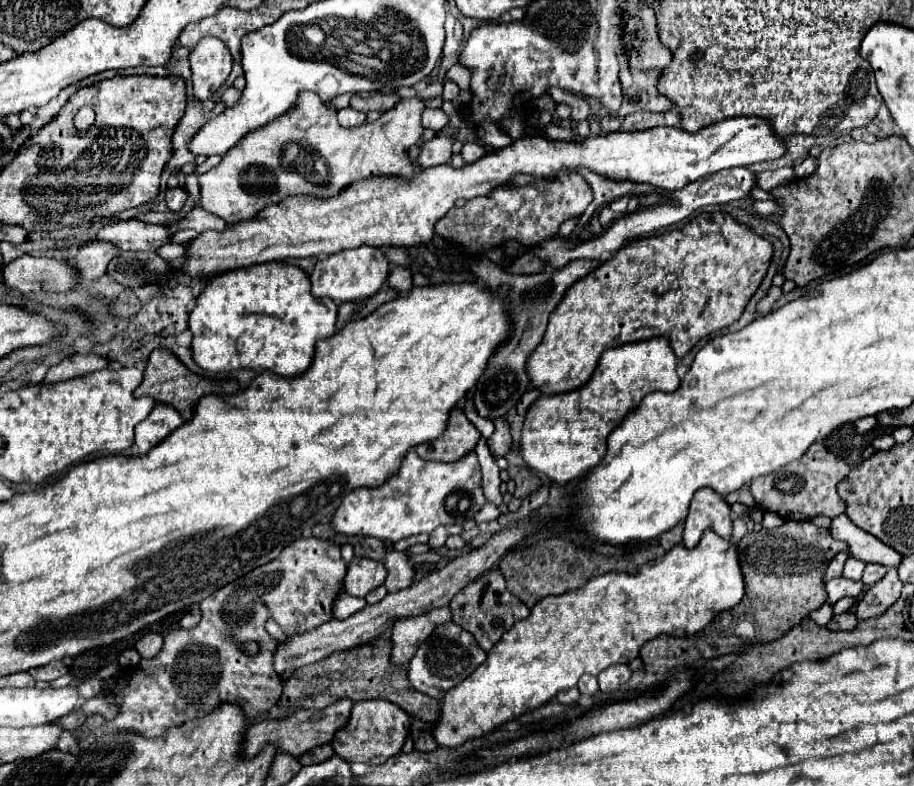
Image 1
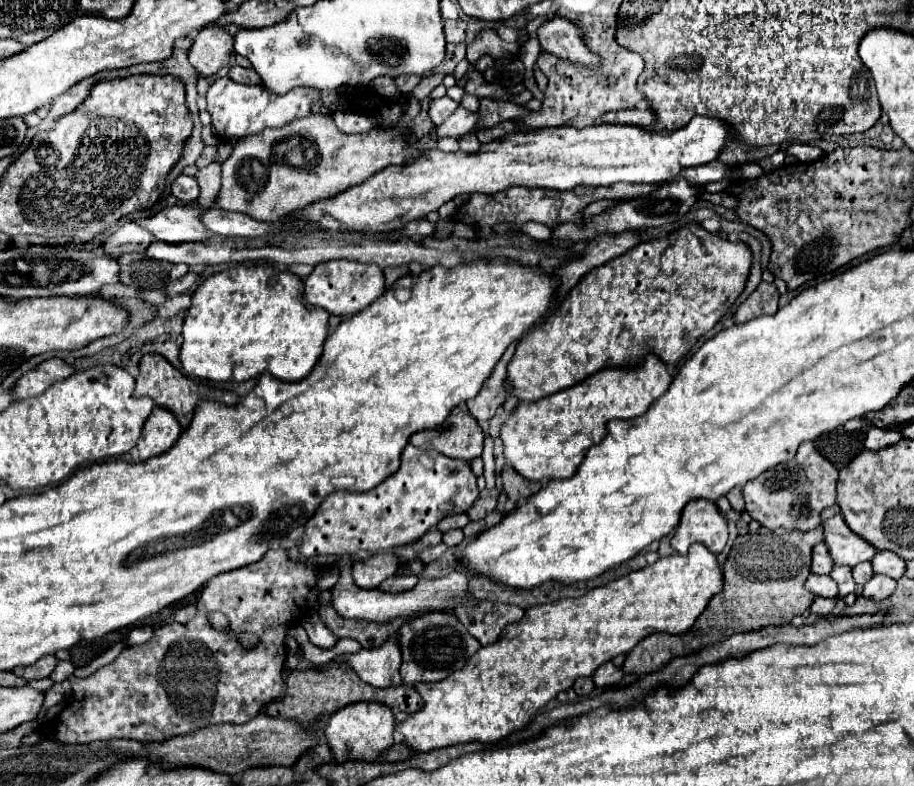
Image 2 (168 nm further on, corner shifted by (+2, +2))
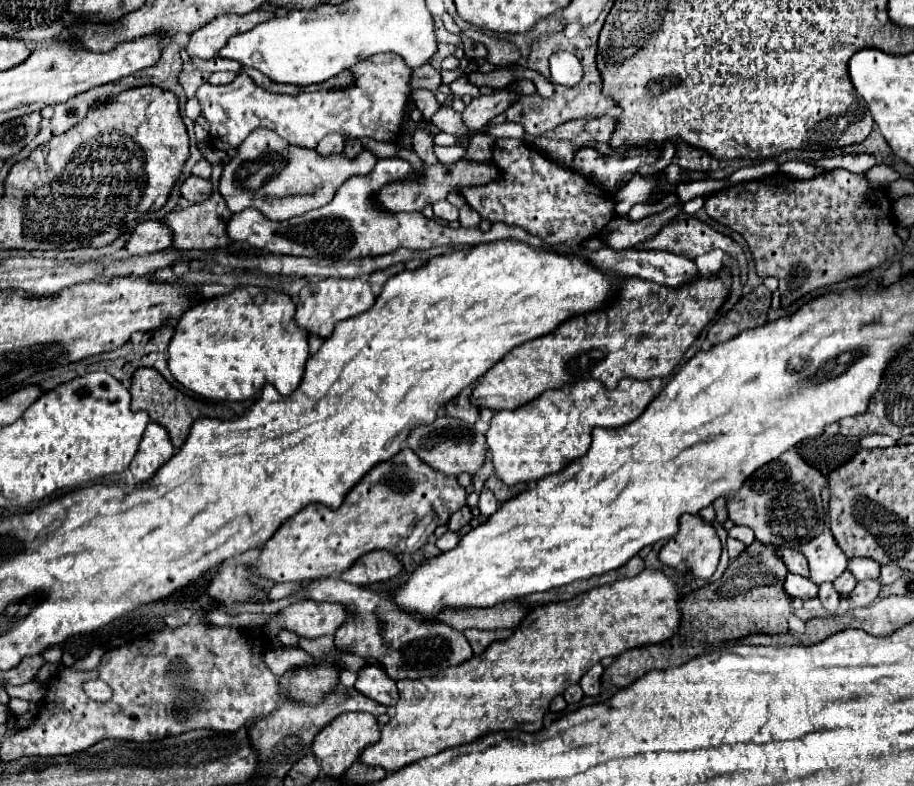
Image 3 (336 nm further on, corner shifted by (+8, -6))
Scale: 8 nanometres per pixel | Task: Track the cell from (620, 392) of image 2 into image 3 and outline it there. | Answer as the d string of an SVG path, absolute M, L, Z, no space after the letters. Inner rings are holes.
M589 379L573 383L565 389L545 391L535 401L517 411L497 411L491 419L487 445L495 473L505 485L533 483L547 475L563 471L569 463L583 457L591 447L591 431L595 427L621 427L635 421L655 399L649 381L625 379L607 391L601 381Z

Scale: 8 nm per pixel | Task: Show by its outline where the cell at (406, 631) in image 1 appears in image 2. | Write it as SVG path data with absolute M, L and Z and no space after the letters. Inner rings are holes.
M395 635L389 637L379 649L361 649L355 655L343 653L333 661L349 663L355 669L355 673L373 687L385 689L391 685L403 685L399 677L401 653L399 653L399 643Z

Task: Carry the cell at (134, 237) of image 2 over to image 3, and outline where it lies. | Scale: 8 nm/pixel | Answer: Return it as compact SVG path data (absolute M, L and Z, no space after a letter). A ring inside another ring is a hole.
M159 221L139 223L131 231L129 239L125 241L125 251L129 255L147 255L147 253L169 249L169 247L171 247L169 229L165 229L165 225L161 225Z

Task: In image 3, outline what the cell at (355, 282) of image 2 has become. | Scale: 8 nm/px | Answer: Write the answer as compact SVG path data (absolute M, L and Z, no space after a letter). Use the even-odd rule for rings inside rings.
M327 277L321 281L311 281L301 289L301 293L297 297L295 321L301 327L305 327L309 333L329 337L335 329L335 323L371 309L373 303L375 303L375 293L371 291L371 285L365 279L359 279L359 277L355 277L355 279Z

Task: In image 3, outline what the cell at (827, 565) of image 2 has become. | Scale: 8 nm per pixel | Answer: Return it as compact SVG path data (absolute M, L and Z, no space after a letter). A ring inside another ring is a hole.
M781 547L779 553L791 573L797 573L801 577L809 577L809 565L807 565L807 559L803 557L801 551L791 549L791 547Z

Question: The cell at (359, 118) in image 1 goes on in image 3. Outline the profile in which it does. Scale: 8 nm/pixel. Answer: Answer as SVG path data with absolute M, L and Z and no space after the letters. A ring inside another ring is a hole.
M331 133L331 135L325 135L319 145L315 147L321 155L333 155L333 153L341 153L345 149L345 141L339 133Z

